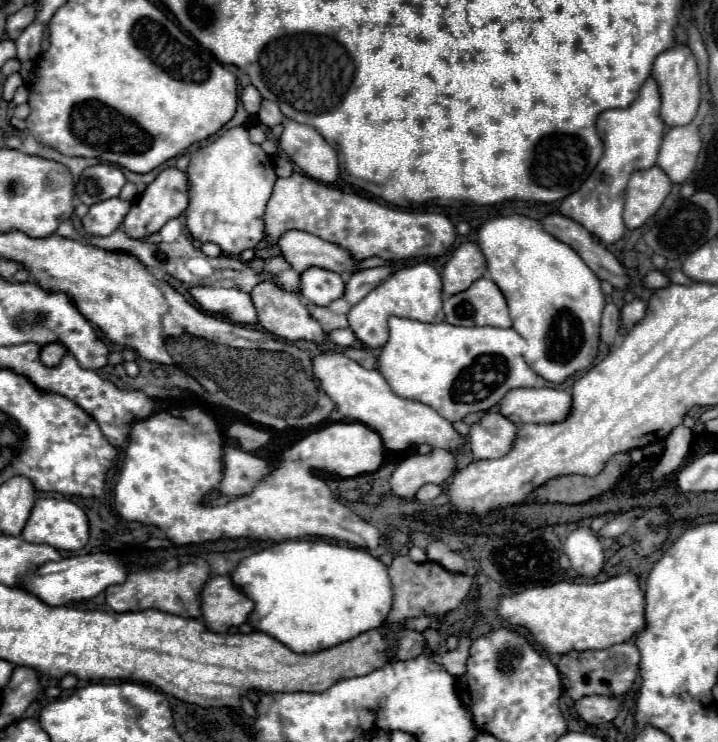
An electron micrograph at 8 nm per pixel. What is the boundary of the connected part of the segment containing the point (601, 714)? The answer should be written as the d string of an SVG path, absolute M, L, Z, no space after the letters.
M588 696L588 698L576 700L574 710L588 724L602 724L616 718L616 714L620 712L620 702L616 698Z

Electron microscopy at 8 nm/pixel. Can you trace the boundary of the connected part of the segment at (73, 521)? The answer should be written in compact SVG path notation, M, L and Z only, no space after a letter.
M64 497L40 498L40 500L36 500L32 514L20 536L32 544L48 544L56 550L74 552L74 550L84 548L88 542L88 518L78 504L66 500Z

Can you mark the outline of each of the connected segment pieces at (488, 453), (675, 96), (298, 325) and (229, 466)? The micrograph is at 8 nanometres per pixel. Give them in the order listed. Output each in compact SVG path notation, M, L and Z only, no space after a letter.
M488 410L470 430L470 448L474 458L500 458L514 442L516 426L500 412Z
M676 44L670 50L662 52L656 62L654 62L654 70L652 70L654 80L660 86L660 94L662 94L662 110L660 116L668 126L686 126L694 120L696 110L700 106L700 74L698 74L698 66L696 66L696 58L692 54L692 50L686 44Z
M264 280L252 290L252 304L258 312L258 324L264 330L268 330L268 332L272 332L280 338L286 338L286 340L302 340L302 338L312 340L312 342L322 342L324 340L322 326L308 314L306 302L302 300L300 294L278 288L272 280Z
M228 444L224 446L222 466L224 466L224 474L218 490L224 496L242 496L248 490L252 490L252 486L260 478L264 478L264 474L268 474L266 460Z

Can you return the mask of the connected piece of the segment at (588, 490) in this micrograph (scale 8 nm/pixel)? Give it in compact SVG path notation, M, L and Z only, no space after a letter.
M620 452L608 460L606 468L598 476L580 476L580 474L558 476L550 480L546 486L538 488L534 492L534 498L542 502L548 500L548 502L562 502L562 504L588 502L590 498L608 492L616 484L616 480L628 470L628 466L630 466L630 454Z

